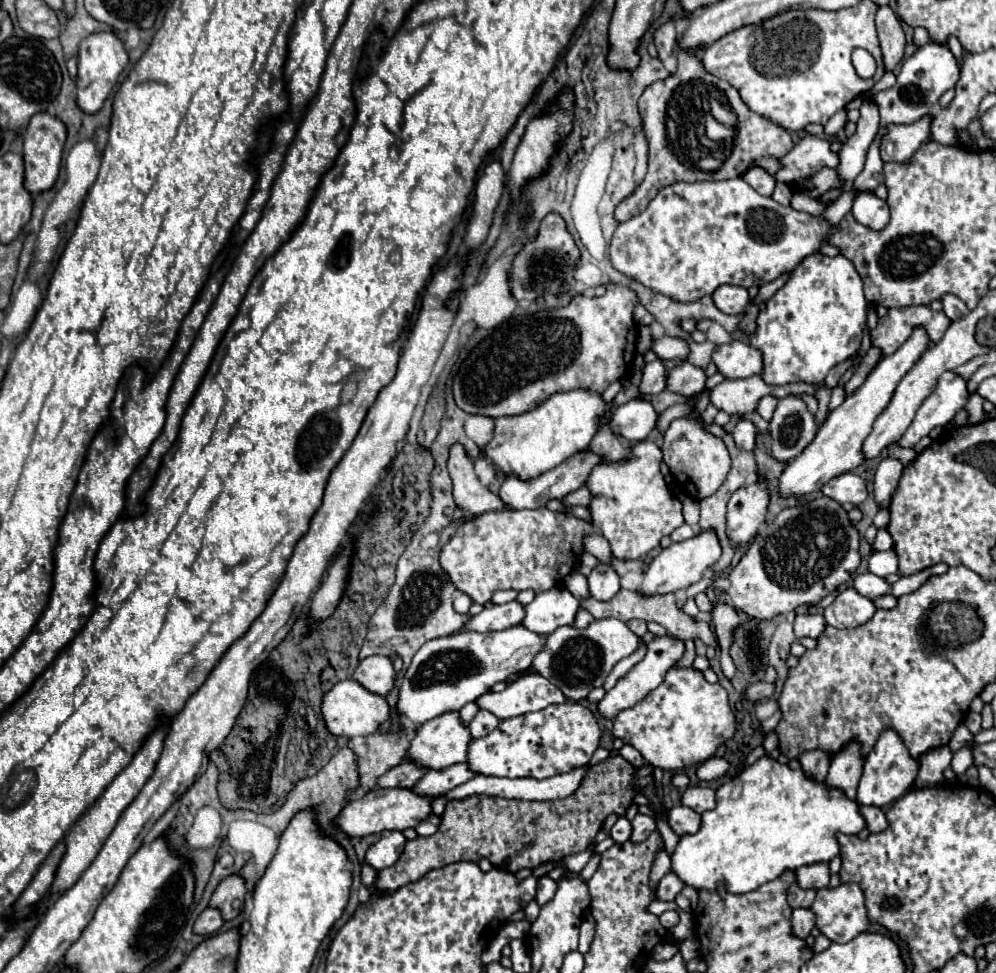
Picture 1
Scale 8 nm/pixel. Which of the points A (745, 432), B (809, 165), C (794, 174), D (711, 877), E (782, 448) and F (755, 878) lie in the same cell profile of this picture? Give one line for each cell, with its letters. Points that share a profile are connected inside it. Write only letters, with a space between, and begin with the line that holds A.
A
B C
D F
E

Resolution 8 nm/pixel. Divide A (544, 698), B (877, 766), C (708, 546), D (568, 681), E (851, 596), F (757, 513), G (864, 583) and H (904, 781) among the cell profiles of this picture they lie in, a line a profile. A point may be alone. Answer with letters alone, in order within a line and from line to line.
A
B H
C
D
E
F
G

